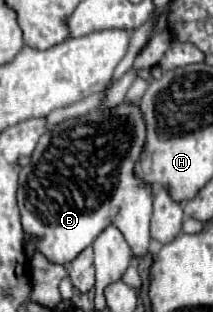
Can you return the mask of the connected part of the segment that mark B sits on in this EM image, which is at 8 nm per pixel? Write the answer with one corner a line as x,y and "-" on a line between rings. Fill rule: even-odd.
121,103
115,109
89,113
83,117
67,119
55,125
43,139
39,139
37,149
31,157
31,163
21,169
19,175
19,191
17,203
21,211
21,223
25,231
25,253
31,261
33,255
39,251
47,257
49,263
67,265
71,263
83,249
87,249
99,233
115,225
125,239
137,239
137,247
131,247
137,259
149,253
149,217
151,217
151,203
153,203
153,189
151,185
135,179
133,167
141,155
145,143
145,127
143,117
137,105

